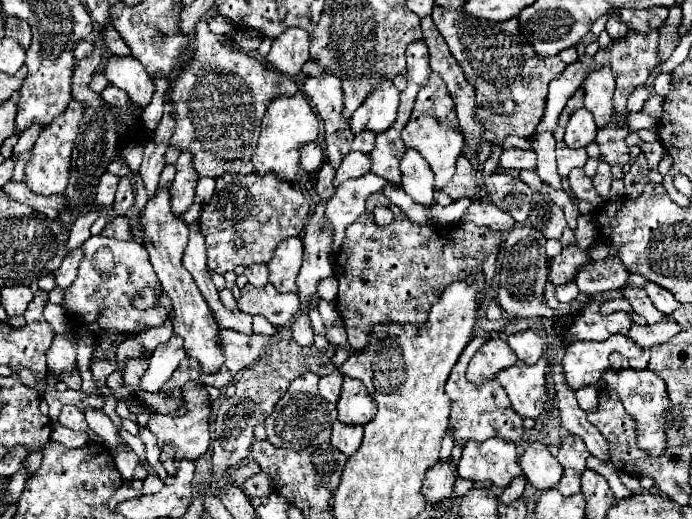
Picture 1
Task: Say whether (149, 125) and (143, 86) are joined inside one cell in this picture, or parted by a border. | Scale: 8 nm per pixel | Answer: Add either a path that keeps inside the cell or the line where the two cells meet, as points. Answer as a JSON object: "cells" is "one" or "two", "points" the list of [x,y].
{"cells":"two","points":[[142,108],[147,108],[149,106],[153,93],[155,92],[155,84],[152,76]]}

